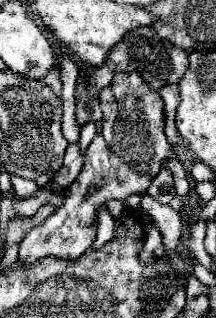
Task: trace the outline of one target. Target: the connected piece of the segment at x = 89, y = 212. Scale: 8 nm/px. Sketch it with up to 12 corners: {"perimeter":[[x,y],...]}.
{"perimeter":[[101,134],[63,204],[19,244],[21,268],[79,258],[95,208],[143,194],[153,178],[115,156]]}

